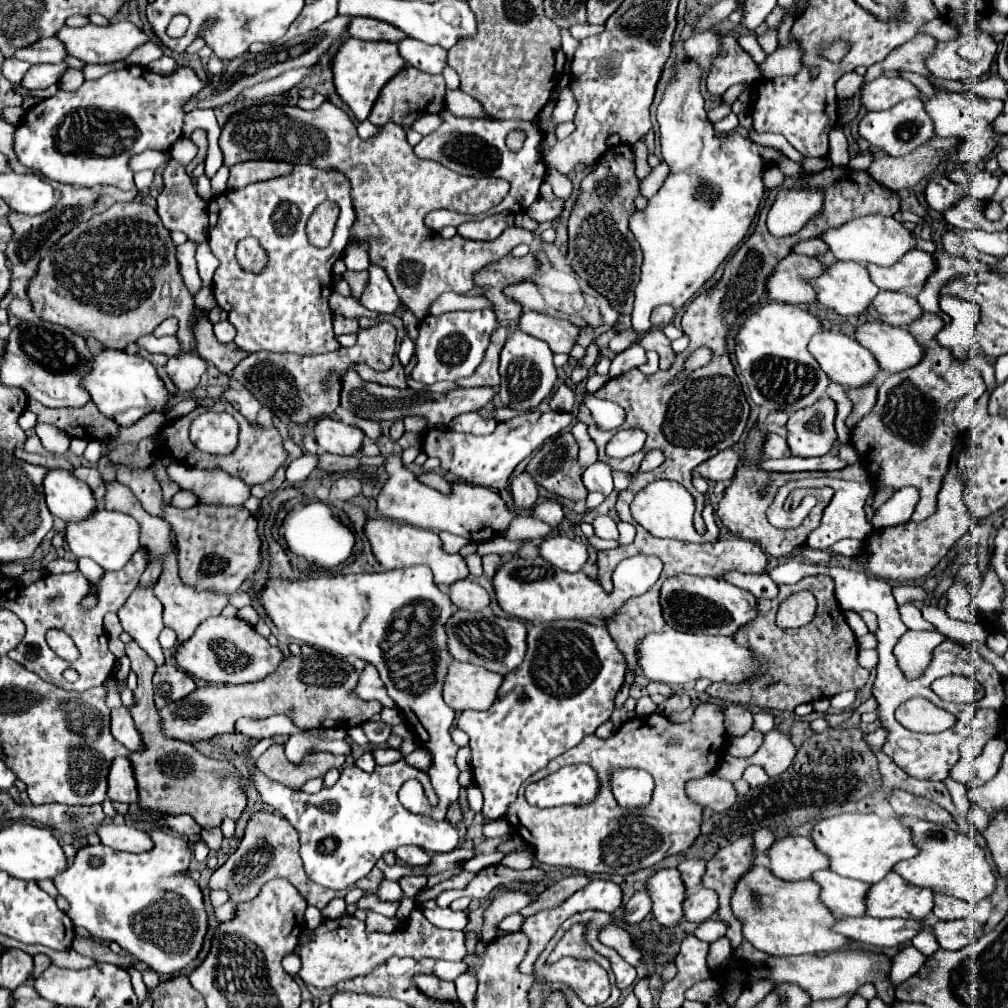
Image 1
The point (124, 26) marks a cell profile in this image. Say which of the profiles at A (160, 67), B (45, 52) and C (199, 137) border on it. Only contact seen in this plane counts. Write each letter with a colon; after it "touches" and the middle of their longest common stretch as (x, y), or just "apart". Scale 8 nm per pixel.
A: apart
B: touches (64, 45)
C: apart

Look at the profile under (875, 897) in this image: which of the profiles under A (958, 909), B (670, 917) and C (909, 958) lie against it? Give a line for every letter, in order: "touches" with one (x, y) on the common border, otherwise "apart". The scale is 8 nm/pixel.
A: touches (932, 905)
B: apart
C: apart

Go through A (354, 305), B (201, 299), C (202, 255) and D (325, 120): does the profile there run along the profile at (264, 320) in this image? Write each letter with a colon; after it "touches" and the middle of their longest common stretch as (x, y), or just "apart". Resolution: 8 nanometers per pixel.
A: touches (328, 303)
B: touches (214, 295)
C: touches (216, 258)
D: touches (349, 187)

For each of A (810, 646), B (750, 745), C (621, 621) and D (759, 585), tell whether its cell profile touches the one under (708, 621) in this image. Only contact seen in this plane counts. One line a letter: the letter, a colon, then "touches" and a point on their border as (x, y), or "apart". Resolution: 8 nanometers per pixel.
A: touches (749, 621)
B: apart
C: touches (661, 610)
D: touches (742, 587)

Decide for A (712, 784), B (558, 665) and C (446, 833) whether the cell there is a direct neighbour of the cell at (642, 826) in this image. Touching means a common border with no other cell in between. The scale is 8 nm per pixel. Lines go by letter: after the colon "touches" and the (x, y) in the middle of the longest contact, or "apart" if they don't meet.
A: touches (688, 795)
B: touches (544, 767)
C: apart

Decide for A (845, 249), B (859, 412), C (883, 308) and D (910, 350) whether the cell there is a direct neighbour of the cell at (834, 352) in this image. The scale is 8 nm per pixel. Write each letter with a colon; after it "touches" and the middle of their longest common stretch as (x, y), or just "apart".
A: apart
B: touches (863, 386)
C: apart
D: touches (871, 353)

